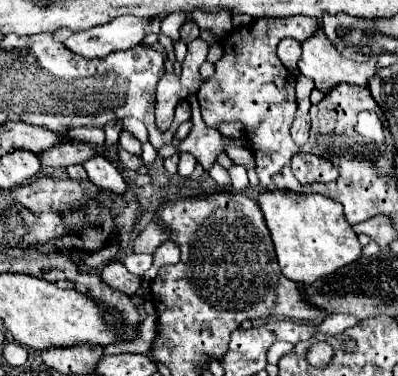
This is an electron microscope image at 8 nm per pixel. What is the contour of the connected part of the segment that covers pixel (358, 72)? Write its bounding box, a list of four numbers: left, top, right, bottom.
[298,31,376,95]

